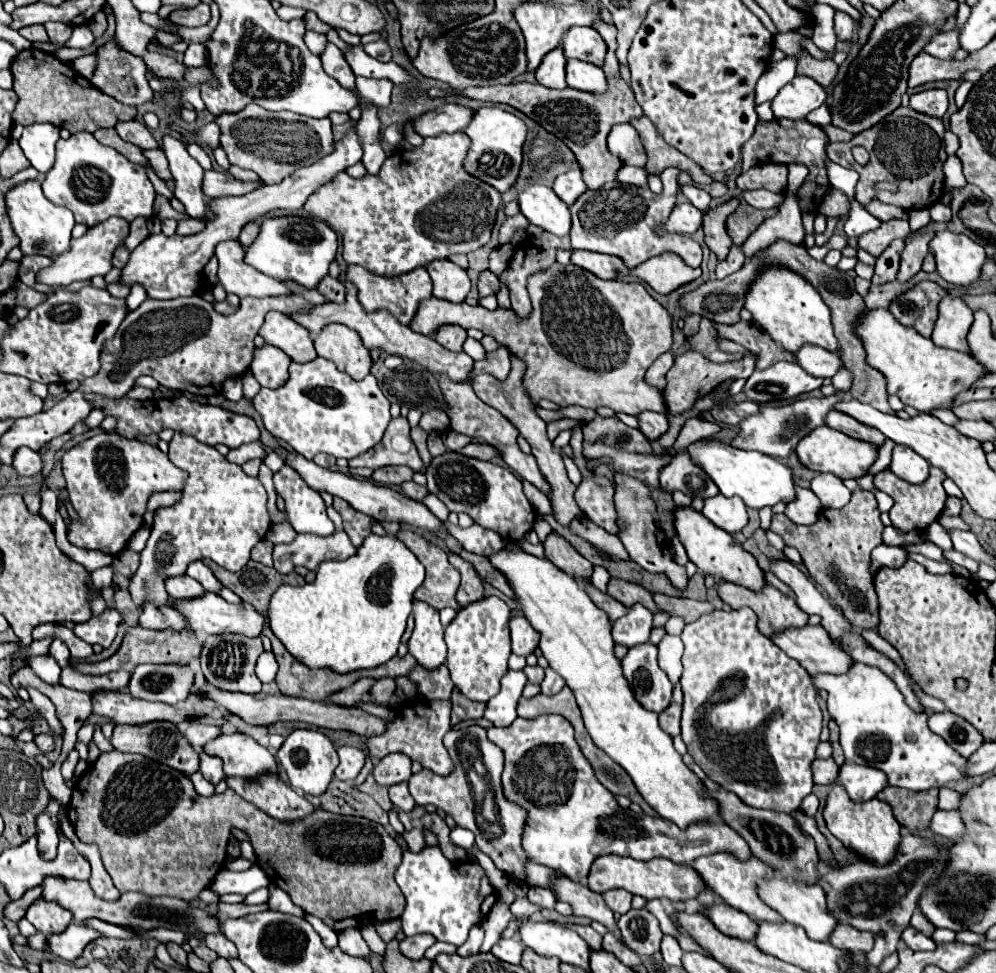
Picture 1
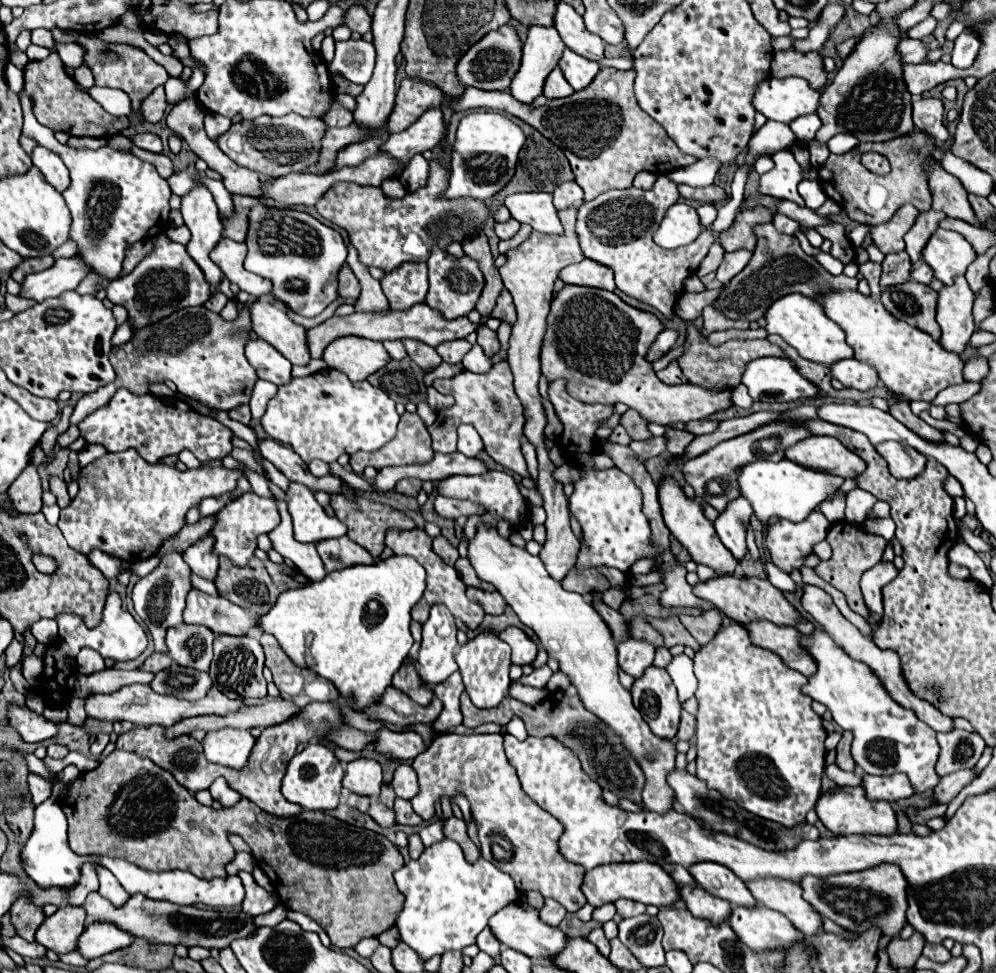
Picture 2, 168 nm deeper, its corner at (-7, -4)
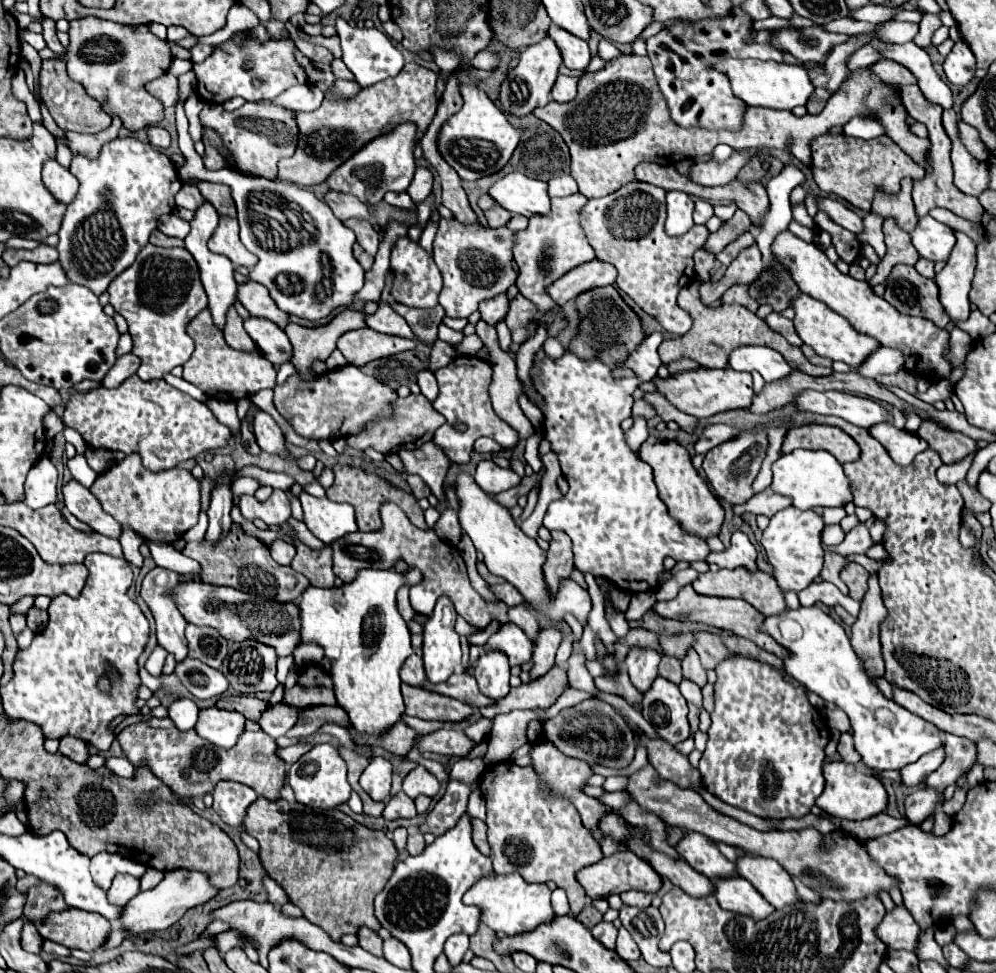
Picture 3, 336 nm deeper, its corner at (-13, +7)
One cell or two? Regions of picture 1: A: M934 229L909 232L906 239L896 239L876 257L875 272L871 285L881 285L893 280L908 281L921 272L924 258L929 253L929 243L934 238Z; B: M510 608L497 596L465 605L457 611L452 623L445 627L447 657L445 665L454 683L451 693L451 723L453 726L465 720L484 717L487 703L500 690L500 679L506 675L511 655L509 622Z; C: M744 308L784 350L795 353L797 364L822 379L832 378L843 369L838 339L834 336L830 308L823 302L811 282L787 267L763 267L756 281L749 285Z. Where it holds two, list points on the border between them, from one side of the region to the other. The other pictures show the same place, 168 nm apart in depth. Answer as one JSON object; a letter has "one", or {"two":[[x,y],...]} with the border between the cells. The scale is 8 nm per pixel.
{"A":{"two":[[905,239],[900,251],[897,278]]},"B":{"two":[[455,688],[459,689],[470,699],[486,703]]},"C":{"two":[[794,352],[805,343],[820,345],[830,351],[838,352]]}}

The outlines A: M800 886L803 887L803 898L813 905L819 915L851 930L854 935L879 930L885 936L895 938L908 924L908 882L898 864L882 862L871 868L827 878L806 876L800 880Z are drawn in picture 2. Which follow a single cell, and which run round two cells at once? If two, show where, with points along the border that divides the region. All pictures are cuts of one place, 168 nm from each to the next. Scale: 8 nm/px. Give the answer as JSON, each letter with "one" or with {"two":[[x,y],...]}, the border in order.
{"A":"one"}

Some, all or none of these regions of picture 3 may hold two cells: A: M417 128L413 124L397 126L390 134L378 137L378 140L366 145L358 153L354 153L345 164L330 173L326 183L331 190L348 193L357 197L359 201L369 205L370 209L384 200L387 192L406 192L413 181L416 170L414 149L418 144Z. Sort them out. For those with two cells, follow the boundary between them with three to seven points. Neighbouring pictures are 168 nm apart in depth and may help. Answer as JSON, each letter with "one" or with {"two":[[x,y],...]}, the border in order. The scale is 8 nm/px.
{"A":"one"}

